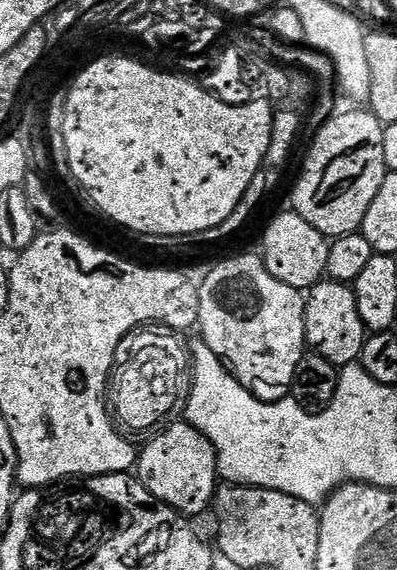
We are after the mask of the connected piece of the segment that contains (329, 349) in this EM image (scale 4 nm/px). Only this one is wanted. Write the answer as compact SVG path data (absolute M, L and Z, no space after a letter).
M323 280L309 290L305 300L304 332L307 347L339 368L357 363L362 357L362 345L367 340L368 331L360 320L353 289L345 282Z

